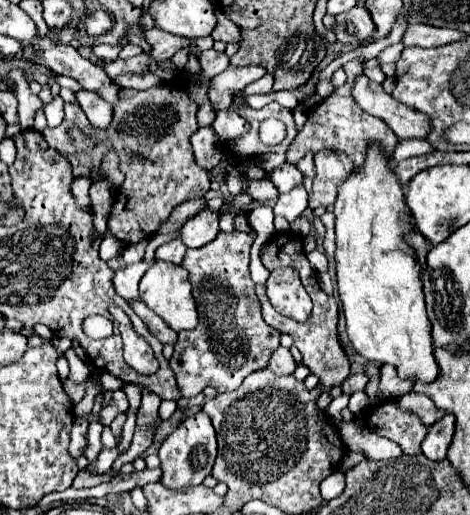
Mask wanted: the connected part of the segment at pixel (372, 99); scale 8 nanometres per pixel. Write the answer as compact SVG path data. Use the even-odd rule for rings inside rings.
M366 75L356 79L352 95L362 111L380 117L398 139L426 139L432 131L432 121L428 115L402 105L388 95L382 85L372 83Z

